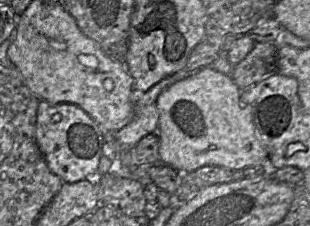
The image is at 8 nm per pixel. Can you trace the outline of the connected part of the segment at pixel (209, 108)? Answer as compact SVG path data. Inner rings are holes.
M203 67L165 90L157 98L159 113L159 156L160 163L177 172L188 173L205 165L221 166L230 170L243 170L249 166L261 165L268 159L267 150L255 133L252 109L240 101L241 90L231 76L210 67Z

